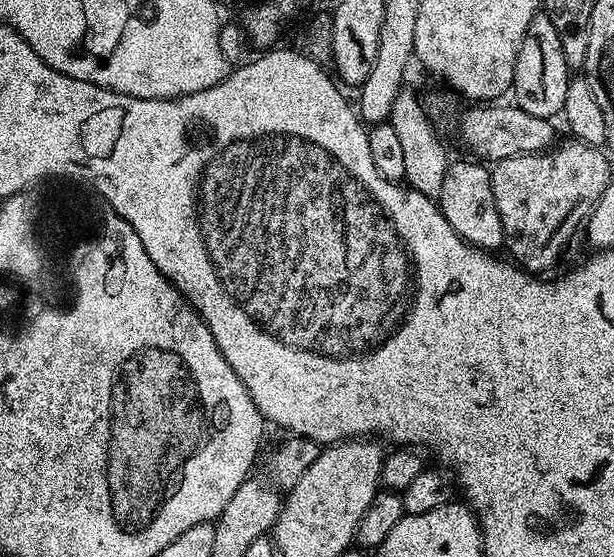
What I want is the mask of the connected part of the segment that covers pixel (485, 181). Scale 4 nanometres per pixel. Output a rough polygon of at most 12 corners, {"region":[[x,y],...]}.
{"region":[[453,161],[438,205],[471,246],[505,245],[483,161]]}

